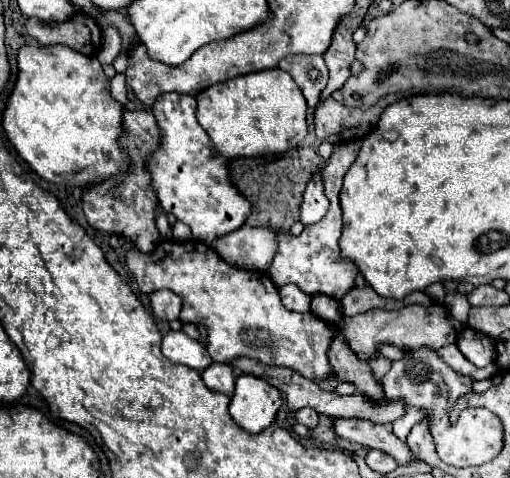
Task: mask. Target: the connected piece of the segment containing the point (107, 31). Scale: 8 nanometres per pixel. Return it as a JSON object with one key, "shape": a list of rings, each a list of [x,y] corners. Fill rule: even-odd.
{"shape":[[[117,26],[103,28],[103,42],[101,42],[101,50],[97,54],[97,60],[101,64],[111,64],[119,52],[121,52],[121,34],[119,34]]]}

